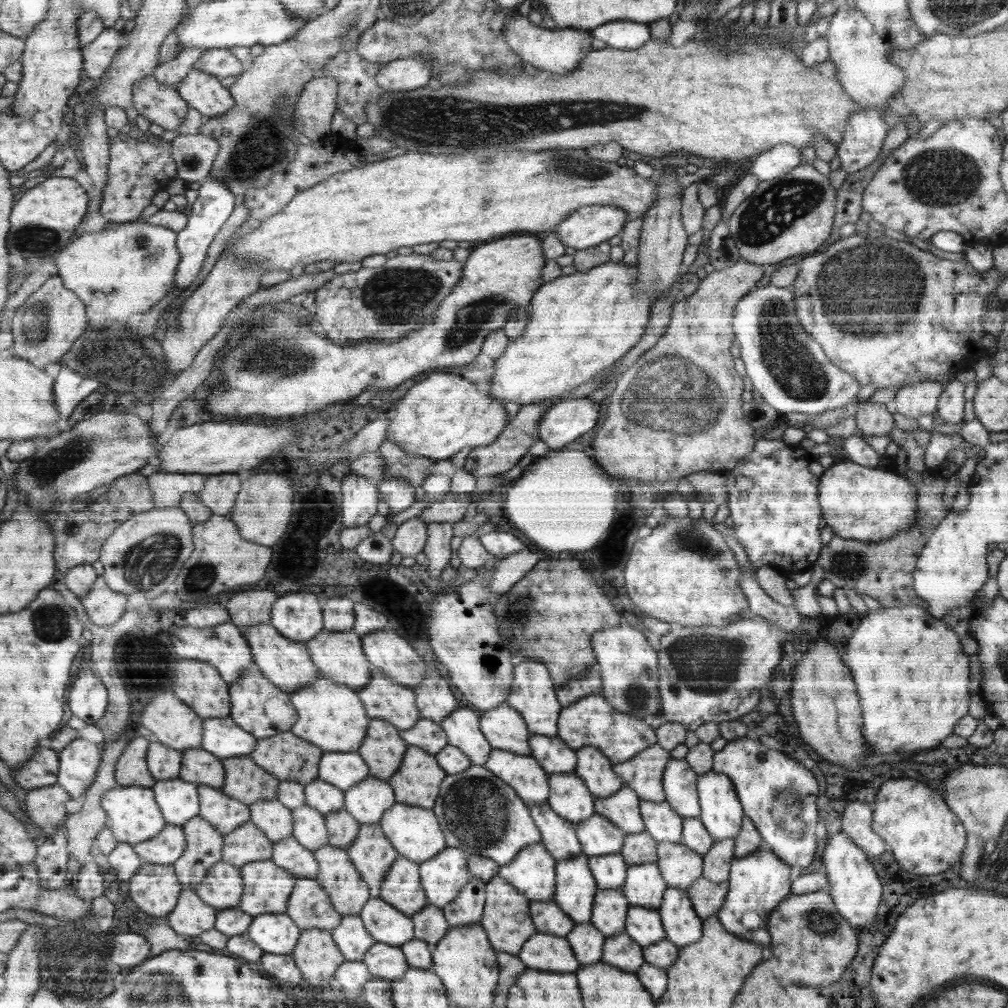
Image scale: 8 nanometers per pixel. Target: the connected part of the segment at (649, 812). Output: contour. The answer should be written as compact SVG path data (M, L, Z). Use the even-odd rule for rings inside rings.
M641 800L641 816L646 830L656 842L678 843L684 834L684 817L667 802Z

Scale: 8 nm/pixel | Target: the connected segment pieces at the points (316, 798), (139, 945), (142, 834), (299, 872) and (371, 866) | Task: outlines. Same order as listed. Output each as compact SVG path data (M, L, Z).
M317 779L305 786L306 805L326 816L345 807L345 793L328 782Z
M136 932L118 934L118 940L113 944L113 961L118 966L138 966L150 957L150 946L149 941Z
M116 787L104 794L101 800L102 809L105 810L108 828L119 843L135 845L153 839L168 826L160 805L156 801L156 794L148 787Z
M293 835L274 843L273 861L297 878L315 878L320 870L314 850L306 848Z
M361 824L348 853L366 884L369 884L372 895L378 897L385 874L400 856L380 824Z

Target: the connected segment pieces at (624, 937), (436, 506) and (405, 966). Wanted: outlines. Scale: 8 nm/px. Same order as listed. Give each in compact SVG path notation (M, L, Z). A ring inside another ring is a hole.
M625 932L606 938L601 961L631 973L645 963L642 947Z
M449 494L442 502L430 502L418 517L427 524L430 523L455 523L464 518L469 505L473 505L471 496Z
M376 942L368 948L362 961L374 977L389 981L402 978L410 967L403 949L381 942Z

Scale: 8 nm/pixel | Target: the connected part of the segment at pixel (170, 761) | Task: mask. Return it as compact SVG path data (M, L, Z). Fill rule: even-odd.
M153 739L146 756L148 772L156 781L179 778L183 755L180 751L168 748Z

